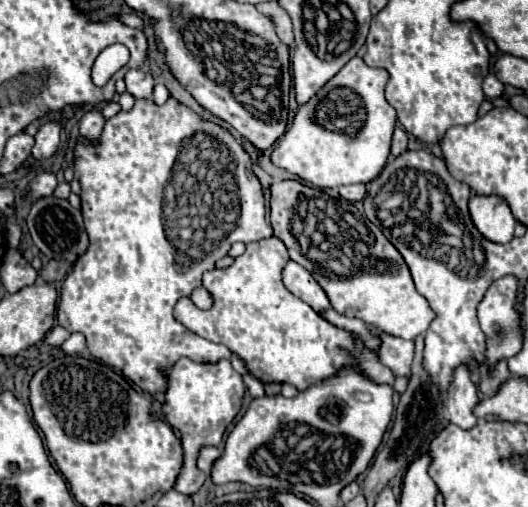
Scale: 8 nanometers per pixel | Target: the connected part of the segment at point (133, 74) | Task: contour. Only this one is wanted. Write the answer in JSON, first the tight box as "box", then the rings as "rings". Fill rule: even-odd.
{"box":[124,70,154,98],"rings":[[[130,70],[124,80],[126,80],[126,92],[130,92],[134,98],[152,98],[154,90],[152,74],[142,70]]]}

